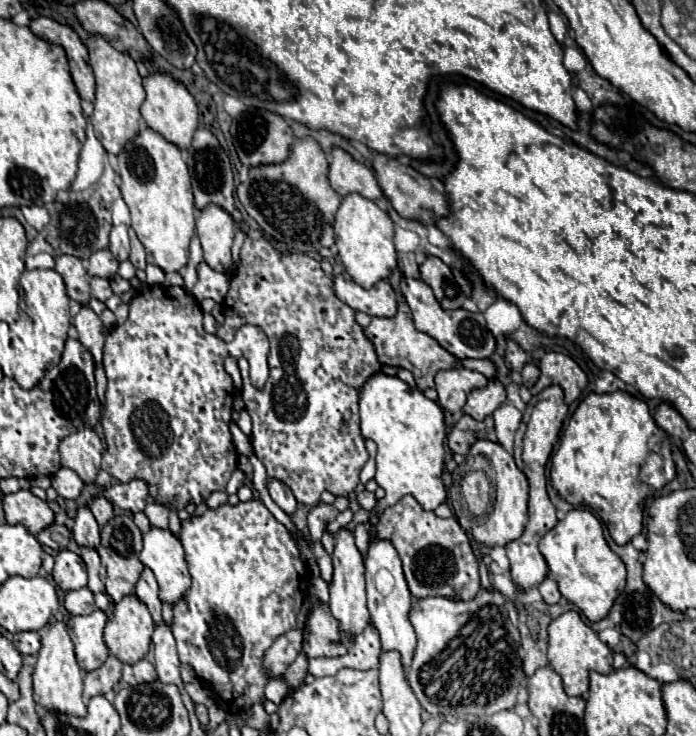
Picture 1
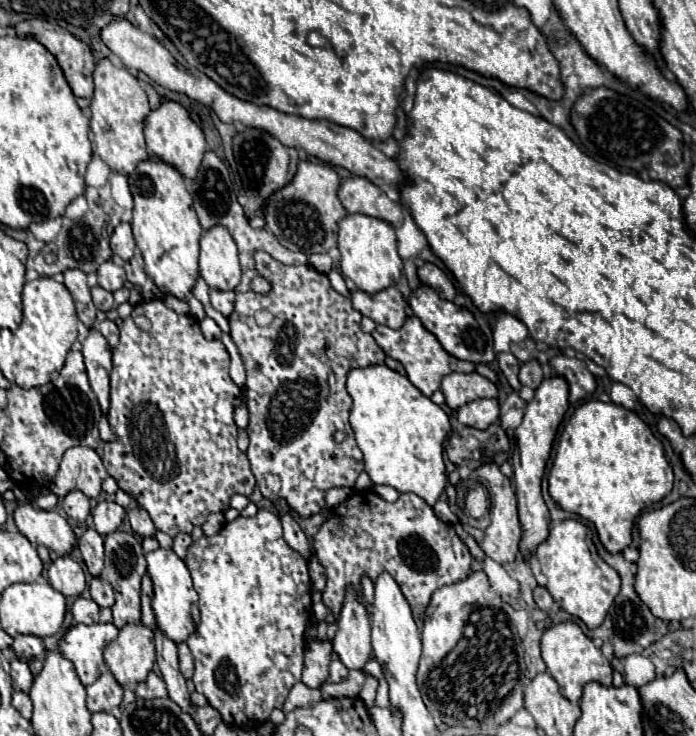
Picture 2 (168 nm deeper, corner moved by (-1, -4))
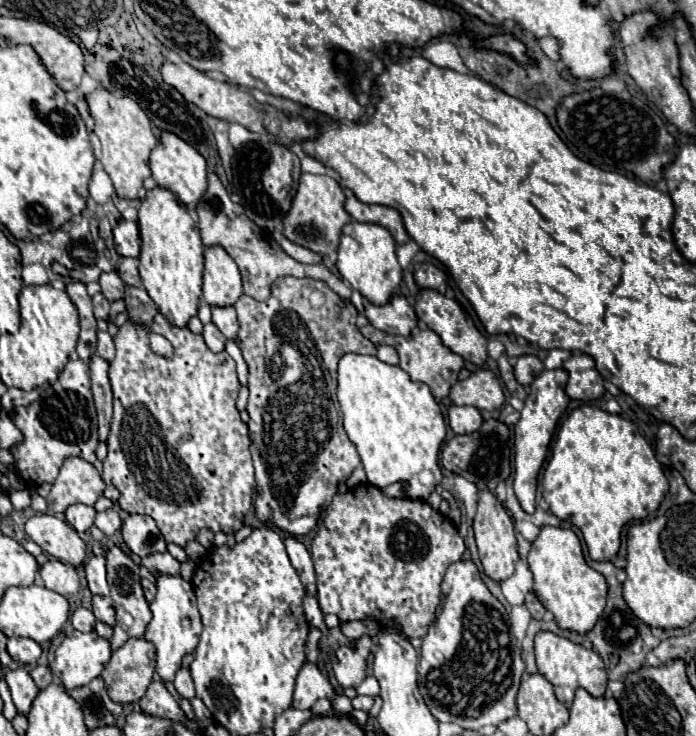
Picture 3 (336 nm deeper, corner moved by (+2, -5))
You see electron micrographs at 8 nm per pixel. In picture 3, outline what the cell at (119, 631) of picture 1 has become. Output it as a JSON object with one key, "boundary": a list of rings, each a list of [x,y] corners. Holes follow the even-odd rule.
{"boundary":[[[144,637],[128,639],[120,649],[112,651],[112,659],[102,671],[108,695],[116,703],[138,701],[156,669],[156,649]]]}

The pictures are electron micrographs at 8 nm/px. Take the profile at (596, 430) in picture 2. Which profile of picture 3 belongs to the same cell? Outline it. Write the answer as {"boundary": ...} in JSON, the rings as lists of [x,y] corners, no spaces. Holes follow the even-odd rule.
{"boundary":[[[582,405],[574,409],[562,423],[552,447],[552,457],[544,469],[542,487],[544,487],[544,499],[550,505],[550,511],[558,519],[566,519],[576,527],[580,527],[580,531],[584,533],[584,541],[588,545],[590,557],[594,561],[610,561],[612,557],[616,557],[620,549],[622,527],[632,519],[644,519],[648,517],[648,513],[656,511],[668,491],[668,479],[650,443],[634,431],[636,427],[632,421],[620,415],[610,415],[592,405]]]}

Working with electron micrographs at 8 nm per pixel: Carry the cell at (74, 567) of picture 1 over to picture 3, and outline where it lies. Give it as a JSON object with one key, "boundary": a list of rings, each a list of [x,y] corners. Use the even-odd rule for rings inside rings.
{"boundary":[[[50,559],[40,567],[40,575],[44,585],[50,591],[56,591],[64,597],[72,597],[80,591],[80,579],[76,569],[70,563],[62,563],[58,559]]]}

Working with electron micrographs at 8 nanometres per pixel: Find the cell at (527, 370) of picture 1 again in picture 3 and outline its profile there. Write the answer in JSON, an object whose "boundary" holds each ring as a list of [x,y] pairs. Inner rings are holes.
{"boundary":[[[522,355],[514,365],[514,377],[520,385],[528,387],[542,373],[542,369],[544,365],[536,355]]]}

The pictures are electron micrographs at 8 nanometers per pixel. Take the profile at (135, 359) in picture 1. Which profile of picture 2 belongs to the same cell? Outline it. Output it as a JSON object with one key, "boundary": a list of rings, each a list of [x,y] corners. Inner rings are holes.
{"boundary":[[[159,298],[137,304],[131,316],[119,322],[119,332],[121,340],[113,350],[111,408],[107,416],[117,440],[105,444],[103,464],[109,476],[117,480],[119,488],[147,510],[157,530],[171,538],[181,532],[191,534],[191,530],[201,526],[209,514],[225,512],[235,494],[249,498],[255,488],[255,476],[251,474],[247,454],[237,446],[233,402],[239,388],[229,376],[227,348],[223,342],[207,342],[197,318],[173,312]],[[139,314],[151,320],[153,326],[149,332],[135,326],[133,318]]]}

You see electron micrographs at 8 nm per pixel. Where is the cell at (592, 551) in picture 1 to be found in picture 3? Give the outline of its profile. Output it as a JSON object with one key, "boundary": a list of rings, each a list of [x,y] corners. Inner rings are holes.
{"boundary":[[[542,527],[538,539],[532,543],[532,549],[528,553],[528,565],[534,573],[532,591],[544,603],[544,607],[554,613],[556,623],[562,629],[588,633],[604,611],[608,583],[604,575],[600,575],[586,563],[578,535],[572,529],[564,527]]]}

